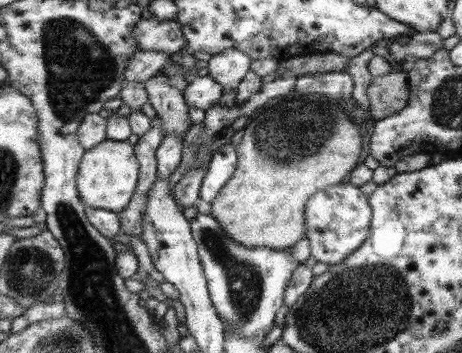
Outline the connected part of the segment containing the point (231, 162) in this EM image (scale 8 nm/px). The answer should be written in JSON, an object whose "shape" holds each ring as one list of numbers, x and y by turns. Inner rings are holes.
{"shape":[[225,144,213,155,200,191,201,198,209,203,219,197,238,169,238,152,236,147]]}

